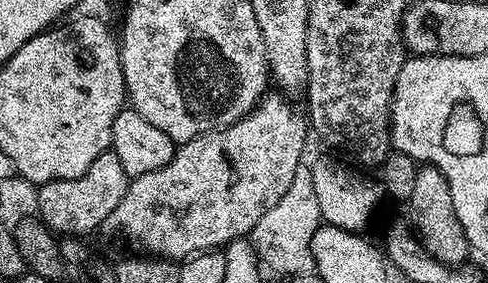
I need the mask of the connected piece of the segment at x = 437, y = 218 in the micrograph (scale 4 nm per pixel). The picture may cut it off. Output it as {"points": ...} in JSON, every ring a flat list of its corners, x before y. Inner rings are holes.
{"points":[[422,165,415,176,415,185,407,203,409,215,407,221,423,248,435,260,448,266,459,266,471,254,471,247,463,224,459,224,459,216,455,216,455,204,451,201,451,188,447,188,447,180,443,172,433,166]]}

